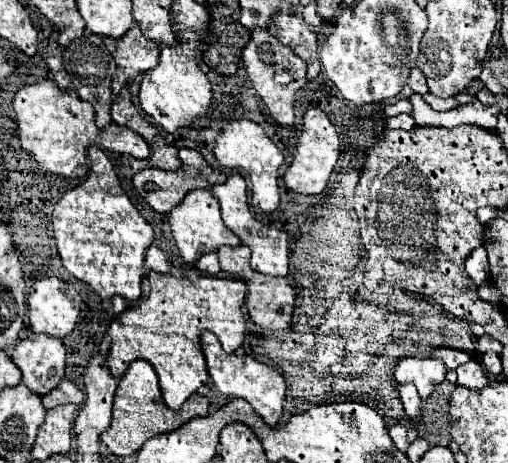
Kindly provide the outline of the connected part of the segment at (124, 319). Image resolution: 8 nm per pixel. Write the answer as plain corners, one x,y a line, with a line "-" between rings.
153,271
149,297
137,307
127,307
109,325
111,349
107,355
107,367
111,375
121,377
133,361
145,359
157,371
165,405
173,411
181,409
185,399
207,383
207,365
199,335
205,329
213,331
227,353
233,353
243,343
245,315
241,307
245,291
245,281
237,277
199,277
197,281
189,281

